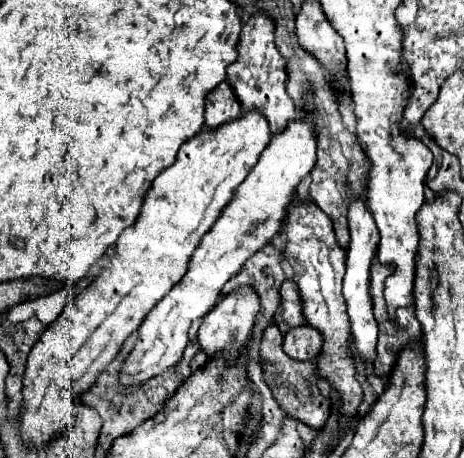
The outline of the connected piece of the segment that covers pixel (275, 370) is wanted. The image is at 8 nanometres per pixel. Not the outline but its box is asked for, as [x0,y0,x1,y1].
[260,324,330,430]

